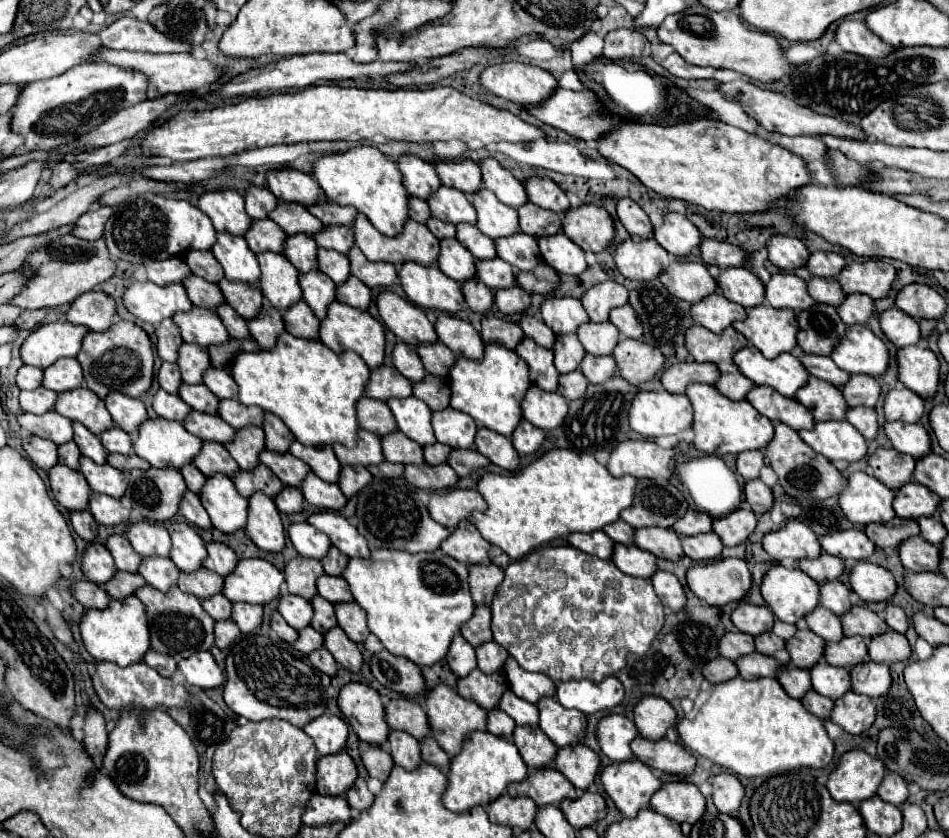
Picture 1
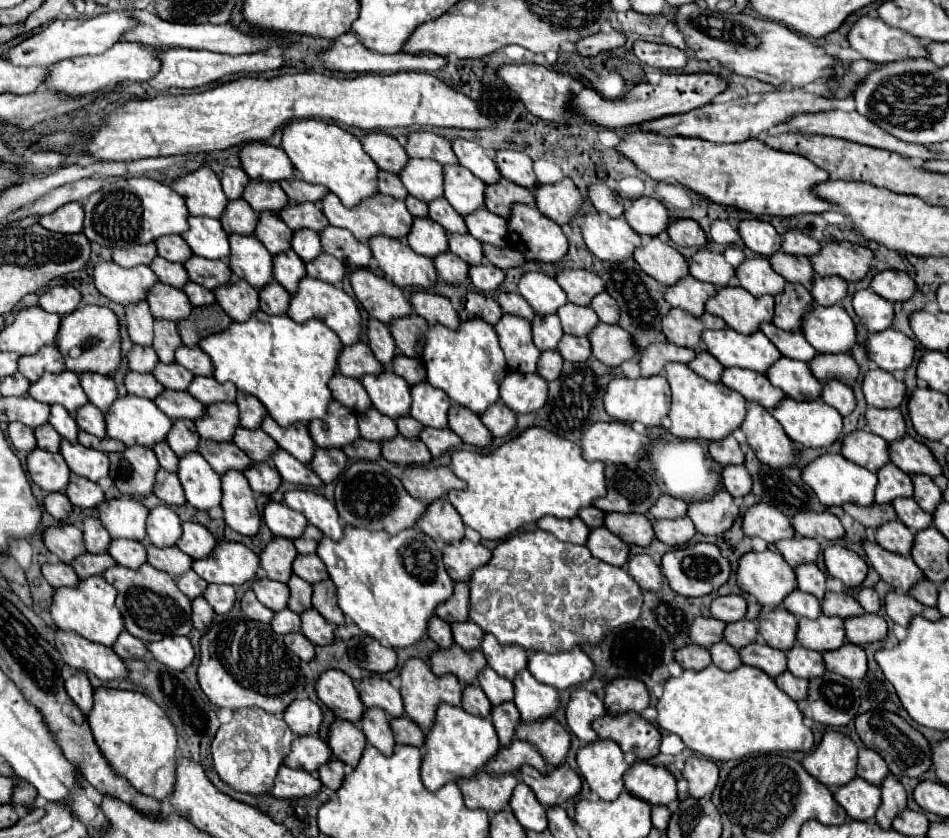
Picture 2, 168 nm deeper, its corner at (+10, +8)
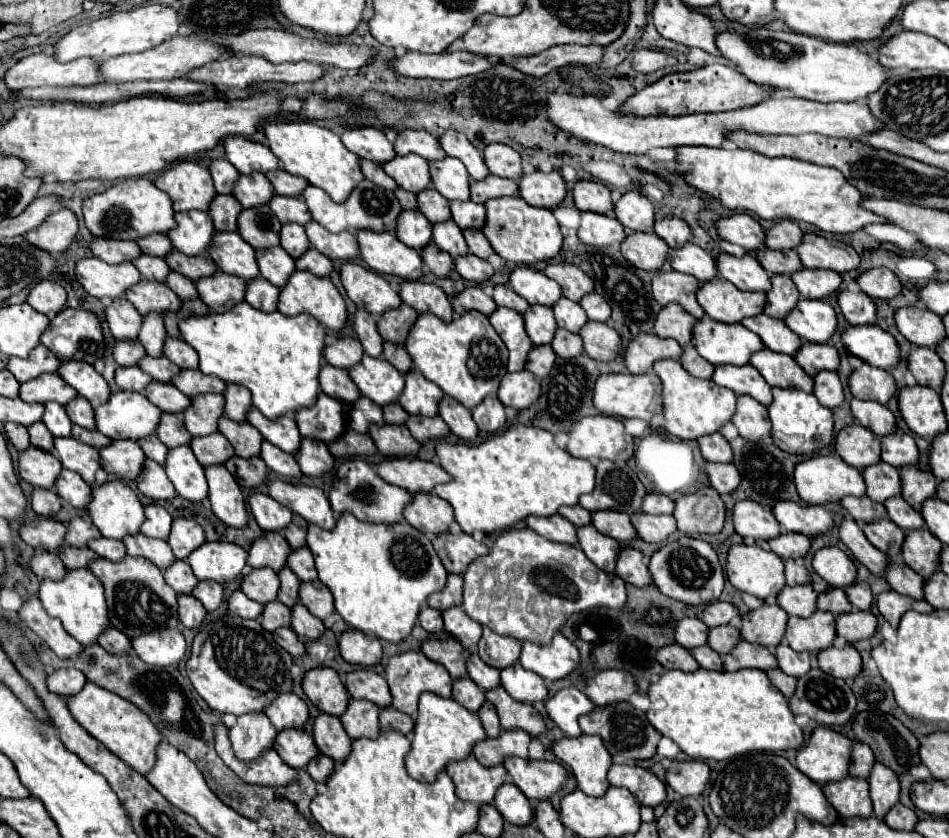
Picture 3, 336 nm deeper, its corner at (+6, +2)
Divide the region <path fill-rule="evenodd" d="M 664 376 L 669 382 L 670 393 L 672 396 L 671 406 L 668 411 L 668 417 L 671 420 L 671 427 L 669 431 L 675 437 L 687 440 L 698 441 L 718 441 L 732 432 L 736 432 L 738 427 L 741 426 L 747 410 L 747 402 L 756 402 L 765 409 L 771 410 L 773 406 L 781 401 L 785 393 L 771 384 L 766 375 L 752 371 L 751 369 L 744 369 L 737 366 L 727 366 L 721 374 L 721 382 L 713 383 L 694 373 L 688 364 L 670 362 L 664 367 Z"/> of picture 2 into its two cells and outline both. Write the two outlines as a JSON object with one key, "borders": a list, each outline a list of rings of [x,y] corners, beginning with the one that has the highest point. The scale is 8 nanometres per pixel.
{"borders":[[[[670,362],[664,367],[664,376],[667,382],[669,382],[670,393],[672,396],[671,406],[668,411],[668,417],[671,420],[671,427],[669,431],[675,437],[680,437],[680,439],[687,440],[698,440],[698,441],[718,441],[732,432],[736,432],[738,427],[741,426],[743,419],[745,419],[745,414],[747,410],[747,401],[745,397],[737,393],[734,389],[729,389],[724,383],[718,382],[713,383],[708,381],[694,373],[688,364]]],[[[727,366],[721,374],[721,382],[734,389],[747,402],[756,402],[771,410],[785,393],[771,384],[766,375],[737,366]]]]}

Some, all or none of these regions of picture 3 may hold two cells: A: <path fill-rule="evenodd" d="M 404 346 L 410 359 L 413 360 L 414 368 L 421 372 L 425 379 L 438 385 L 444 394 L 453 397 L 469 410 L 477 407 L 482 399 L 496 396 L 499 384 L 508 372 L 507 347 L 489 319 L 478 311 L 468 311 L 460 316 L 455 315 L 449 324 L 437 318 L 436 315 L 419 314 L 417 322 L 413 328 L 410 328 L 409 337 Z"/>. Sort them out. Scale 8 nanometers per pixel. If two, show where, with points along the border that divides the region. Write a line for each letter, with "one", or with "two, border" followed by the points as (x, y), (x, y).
A: one

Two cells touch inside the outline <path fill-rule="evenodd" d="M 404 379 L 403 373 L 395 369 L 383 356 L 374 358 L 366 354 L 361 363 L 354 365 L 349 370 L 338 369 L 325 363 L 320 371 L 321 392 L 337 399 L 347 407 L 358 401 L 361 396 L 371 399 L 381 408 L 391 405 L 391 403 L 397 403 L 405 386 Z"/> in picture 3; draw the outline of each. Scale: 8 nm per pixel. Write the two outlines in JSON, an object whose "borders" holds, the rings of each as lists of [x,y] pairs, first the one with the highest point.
{"borders":[[[[364,355],[358,365],[348,370],[350,379],[357,384],[361,396],[371,399],[378,407],[397,403],[405,386],[405,376],[383,356]]],[[[325,363],[320,371],[320,386],[322,393],[337,399],[347,407],[361,397],[361,392],[353,379],[350,379],[348,370],[338,369],[328,363]]]]}

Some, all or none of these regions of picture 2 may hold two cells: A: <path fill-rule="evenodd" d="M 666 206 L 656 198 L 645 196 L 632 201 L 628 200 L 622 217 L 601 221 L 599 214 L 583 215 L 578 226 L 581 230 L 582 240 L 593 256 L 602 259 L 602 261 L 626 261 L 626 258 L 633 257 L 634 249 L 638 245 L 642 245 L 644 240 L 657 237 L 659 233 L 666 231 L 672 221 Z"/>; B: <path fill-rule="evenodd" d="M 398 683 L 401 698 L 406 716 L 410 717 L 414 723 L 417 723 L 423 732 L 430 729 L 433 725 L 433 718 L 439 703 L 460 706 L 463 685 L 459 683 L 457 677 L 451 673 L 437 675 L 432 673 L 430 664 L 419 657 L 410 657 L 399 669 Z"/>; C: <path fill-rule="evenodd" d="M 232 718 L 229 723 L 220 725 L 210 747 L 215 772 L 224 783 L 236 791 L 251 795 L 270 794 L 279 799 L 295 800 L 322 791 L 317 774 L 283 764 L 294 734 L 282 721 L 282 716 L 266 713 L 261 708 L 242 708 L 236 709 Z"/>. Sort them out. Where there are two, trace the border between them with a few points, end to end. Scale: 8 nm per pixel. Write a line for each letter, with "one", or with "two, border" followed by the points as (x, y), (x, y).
A: two, border (622, 215), (625, 222), (644, 239)
B: one
C: two, border (282, 764), (276, 770), (276, 777), (268, 793)

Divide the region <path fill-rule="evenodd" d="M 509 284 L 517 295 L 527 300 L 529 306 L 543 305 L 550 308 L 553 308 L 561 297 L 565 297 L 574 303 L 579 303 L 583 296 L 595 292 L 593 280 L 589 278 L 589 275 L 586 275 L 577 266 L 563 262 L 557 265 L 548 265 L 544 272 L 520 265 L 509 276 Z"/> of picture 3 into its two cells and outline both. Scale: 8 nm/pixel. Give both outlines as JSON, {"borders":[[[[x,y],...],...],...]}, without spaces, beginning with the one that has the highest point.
{"borders":[[[[570,263],[548,265],[544,275],[556,281],[563,291],[563,296],[574,303],[581,302],[583,296],[595,292],[593,280],[589,275]]],[[[529,266],[516,267],[509,276],[509,284],[517,295],[527,300],[529,306],[543,305],[553,308],[564,297],[556,281]]]]}

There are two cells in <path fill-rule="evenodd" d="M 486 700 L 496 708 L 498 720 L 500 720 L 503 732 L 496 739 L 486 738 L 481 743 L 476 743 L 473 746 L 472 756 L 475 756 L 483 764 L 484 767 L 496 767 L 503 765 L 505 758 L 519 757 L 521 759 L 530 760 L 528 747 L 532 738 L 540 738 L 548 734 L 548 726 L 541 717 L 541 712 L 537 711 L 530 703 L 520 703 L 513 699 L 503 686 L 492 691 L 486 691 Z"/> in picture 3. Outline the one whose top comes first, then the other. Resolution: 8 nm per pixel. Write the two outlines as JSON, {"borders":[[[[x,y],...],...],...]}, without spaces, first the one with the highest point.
{"borders":[[[[503,686],[492,691],[486,691],[486,700],[496,708],[498,720],[504,731],[523,730],[532,738],[540,738],[548,734],[548,726],[541,717],[541,712],[537,711],[530,703],[520,703],[513,699]]],[[[503,731],[496,739],[486,738],[473,746],[475,756],[484,767],[503,765],[505,758],[519,757],[530,760],[528,747],[532,736],[526,731]]]]}

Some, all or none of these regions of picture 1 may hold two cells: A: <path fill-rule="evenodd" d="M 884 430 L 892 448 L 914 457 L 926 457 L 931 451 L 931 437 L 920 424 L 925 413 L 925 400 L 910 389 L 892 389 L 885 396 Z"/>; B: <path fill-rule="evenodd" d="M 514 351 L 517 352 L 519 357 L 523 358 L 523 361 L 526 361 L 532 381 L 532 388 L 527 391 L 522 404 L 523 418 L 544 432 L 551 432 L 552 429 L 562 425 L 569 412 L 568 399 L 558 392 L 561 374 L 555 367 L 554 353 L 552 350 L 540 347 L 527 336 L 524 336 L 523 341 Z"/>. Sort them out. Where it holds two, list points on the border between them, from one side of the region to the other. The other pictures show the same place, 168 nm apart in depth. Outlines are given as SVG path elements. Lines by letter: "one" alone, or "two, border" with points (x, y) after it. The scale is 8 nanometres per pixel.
A: two, border (887, 422), (897, 420), (907, 423), (919, 423)
B: two, border (532, 384), (536, 384), (544, 391), (557, 392)

